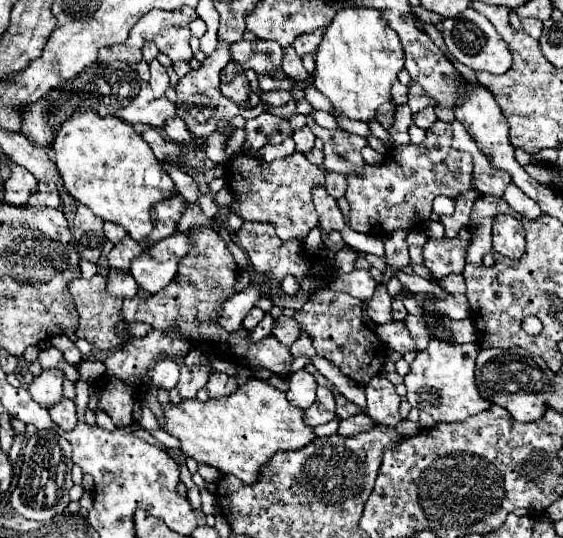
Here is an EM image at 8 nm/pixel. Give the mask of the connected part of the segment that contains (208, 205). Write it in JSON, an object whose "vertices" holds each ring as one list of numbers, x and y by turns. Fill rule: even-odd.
{"vertices":[[200,195,202,199,198,201,198,205,202,207,202,211,208,215,208,217,214,217,214,219,218,219,218,215,220,215,220,209,218,209,218,205,214,203,214,197,212,195]]}

